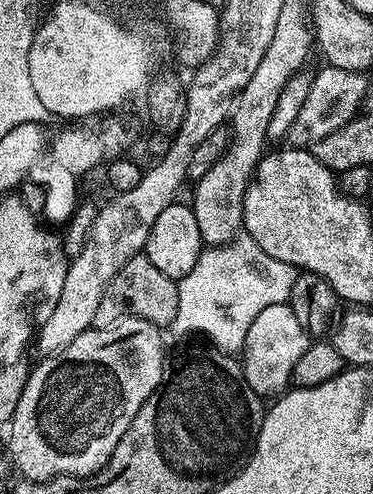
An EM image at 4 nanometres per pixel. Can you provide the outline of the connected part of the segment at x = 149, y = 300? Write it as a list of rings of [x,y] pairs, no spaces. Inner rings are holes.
[[[145,255],[128,259],[128,263],[120,267],[120,271],[104,291],[100,307],[96,307],[93,328],[108,327],[120,317],[139,317],[159,327],[170,327],[176,319],[177,291],[178,282],[164,275],[164,271],[159,271]]]

